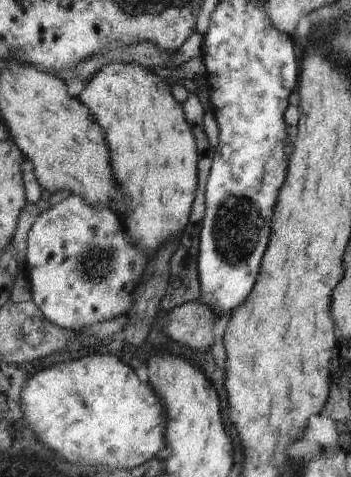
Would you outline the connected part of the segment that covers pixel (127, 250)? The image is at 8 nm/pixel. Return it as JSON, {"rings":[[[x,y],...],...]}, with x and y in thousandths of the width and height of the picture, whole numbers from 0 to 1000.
{"rings":[[[202,405],[100,457],[74,512],[88,631],[140,675],[236,696],[282,675],[359,660],[379,642],[385,604],[422,545],[402,520],[368,516],[339,457],[311,436],[254,432],[231,411]]]}

